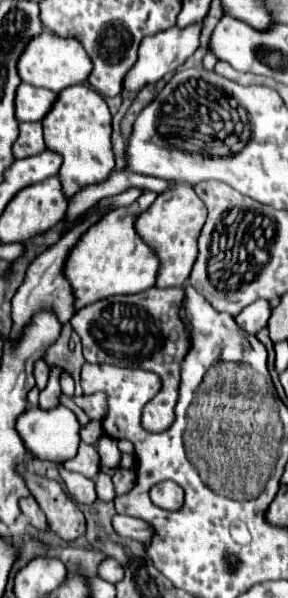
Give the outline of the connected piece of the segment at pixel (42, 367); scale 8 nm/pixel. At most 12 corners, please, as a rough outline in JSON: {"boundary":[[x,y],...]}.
{"boundary":[[44,360],[36,362],[36,386],[44,390],[50,368]]}

